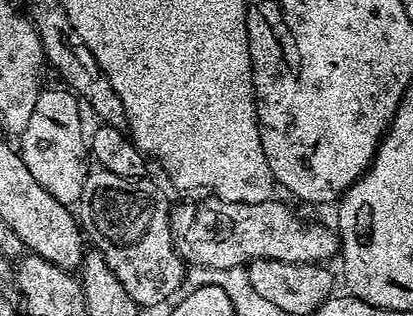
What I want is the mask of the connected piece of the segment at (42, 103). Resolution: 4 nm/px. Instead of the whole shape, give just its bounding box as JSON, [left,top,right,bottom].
[17,87,89,207]

